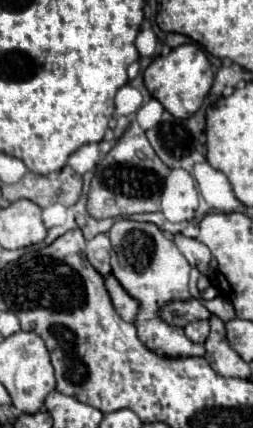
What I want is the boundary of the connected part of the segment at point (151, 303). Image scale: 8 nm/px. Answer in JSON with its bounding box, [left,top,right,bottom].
[109,220,191,320]

